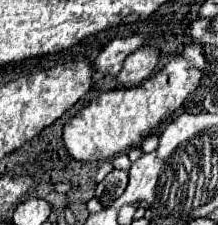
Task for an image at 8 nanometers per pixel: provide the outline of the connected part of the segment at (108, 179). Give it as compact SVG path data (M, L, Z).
M113 170L111 174L107 174L95 188L95 194L97 194L97 200L103 204L103 206L109 206L113 204L127 188L127 172L125 170Z

